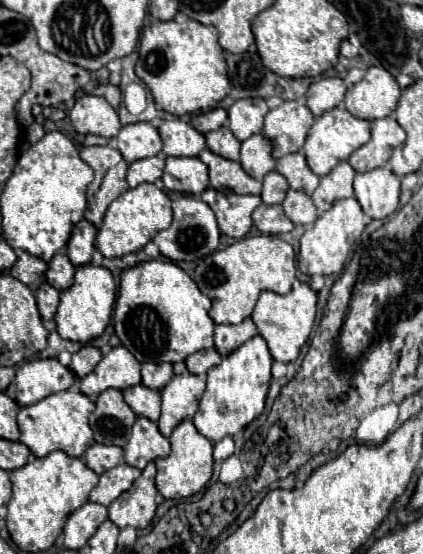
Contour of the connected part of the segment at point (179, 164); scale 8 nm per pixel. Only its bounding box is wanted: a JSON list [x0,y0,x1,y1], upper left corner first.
[163,158,209,196]

